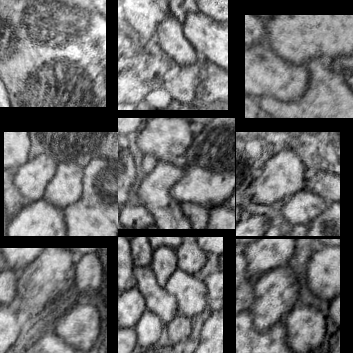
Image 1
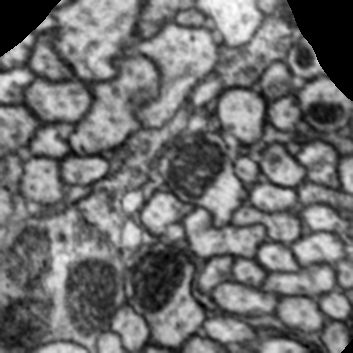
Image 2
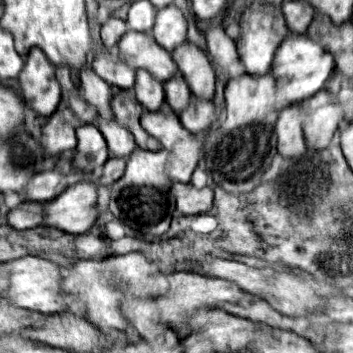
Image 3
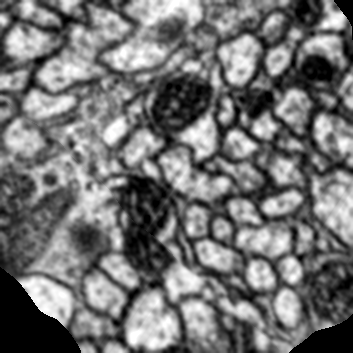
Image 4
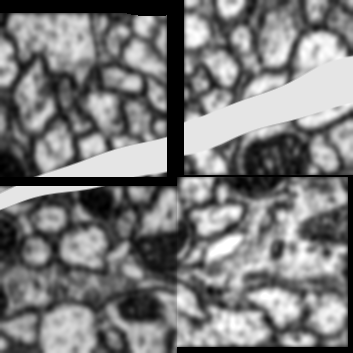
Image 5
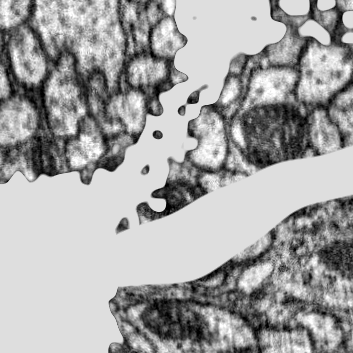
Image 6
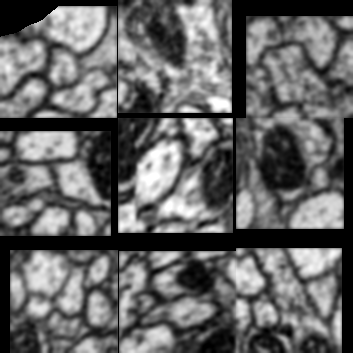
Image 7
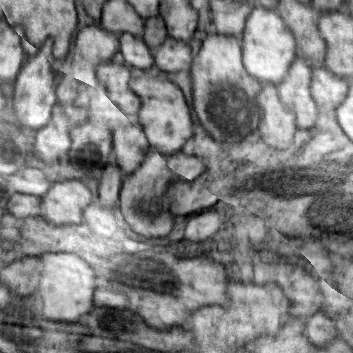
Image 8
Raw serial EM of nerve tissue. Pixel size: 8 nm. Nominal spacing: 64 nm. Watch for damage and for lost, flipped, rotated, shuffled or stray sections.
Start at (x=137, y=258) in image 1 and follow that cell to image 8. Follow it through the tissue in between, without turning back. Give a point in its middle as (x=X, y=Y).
(x=155, y=34)

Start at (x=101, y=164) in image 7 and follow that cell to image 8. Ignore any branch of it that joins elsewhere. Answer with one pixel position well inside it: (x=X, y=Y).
(x=225, y=95)

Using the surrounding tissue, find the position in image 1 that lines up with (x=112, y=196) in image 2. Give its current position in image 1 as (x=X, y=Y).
(x=158, y=77)

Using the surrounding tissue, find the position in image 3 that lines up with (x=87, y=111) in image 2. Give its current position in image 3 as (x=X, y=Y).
(x=192, y=308)

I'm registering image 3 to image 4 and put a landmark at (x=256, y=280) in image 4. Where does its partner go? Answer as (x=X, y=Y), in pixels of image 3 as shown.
(x=174, y=24)

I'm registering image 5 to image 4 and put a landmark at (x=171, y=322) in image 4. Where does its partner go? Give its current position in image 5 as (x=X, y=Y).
(x=303, y=51)

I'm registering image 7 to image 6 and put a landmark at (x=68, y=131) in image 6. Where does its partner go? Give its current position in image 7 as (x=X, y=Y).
(x=163, y=334)

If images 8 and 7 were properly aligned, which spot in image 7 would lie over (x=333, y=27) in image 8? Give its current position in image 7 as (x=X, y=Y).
(x=6, y=79)

